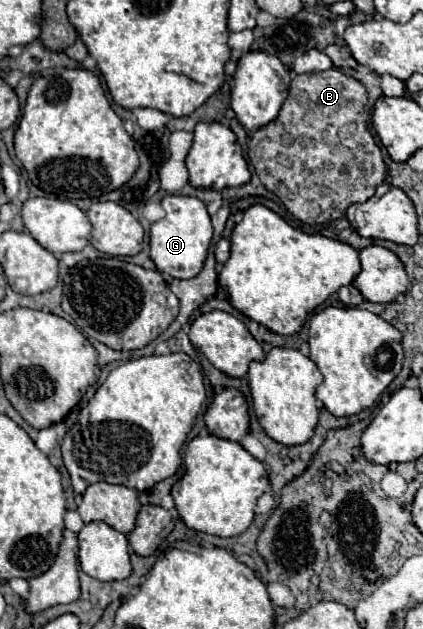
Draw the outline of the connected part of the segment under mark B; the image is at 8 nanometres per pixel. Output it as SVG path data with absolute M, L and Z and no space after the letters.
M330 68L324 72L308 72L294 76L290 94L284 100L278 118L250 134L248 158L256 168L260 182L274 192L294 218L306 224L322 224L338 220L346 214L350 204L366 202L374 196L378 184L386 180L388 168L382 158L382 150L368 130L368 92L362 82L344 72Z

